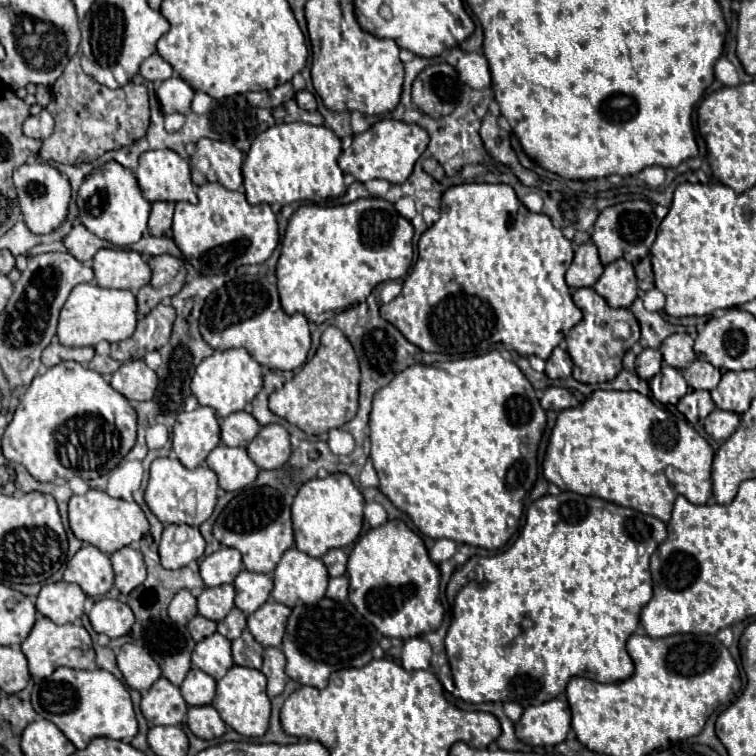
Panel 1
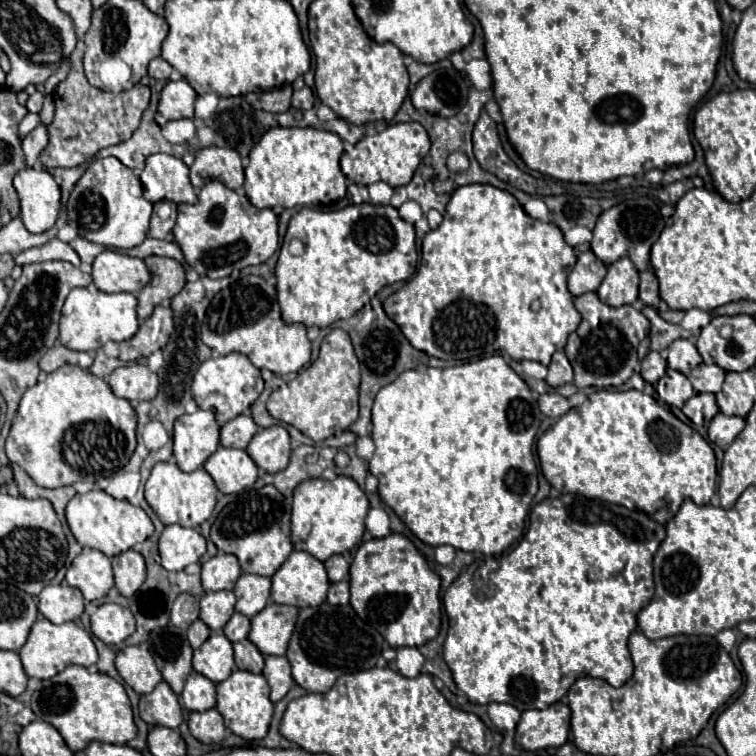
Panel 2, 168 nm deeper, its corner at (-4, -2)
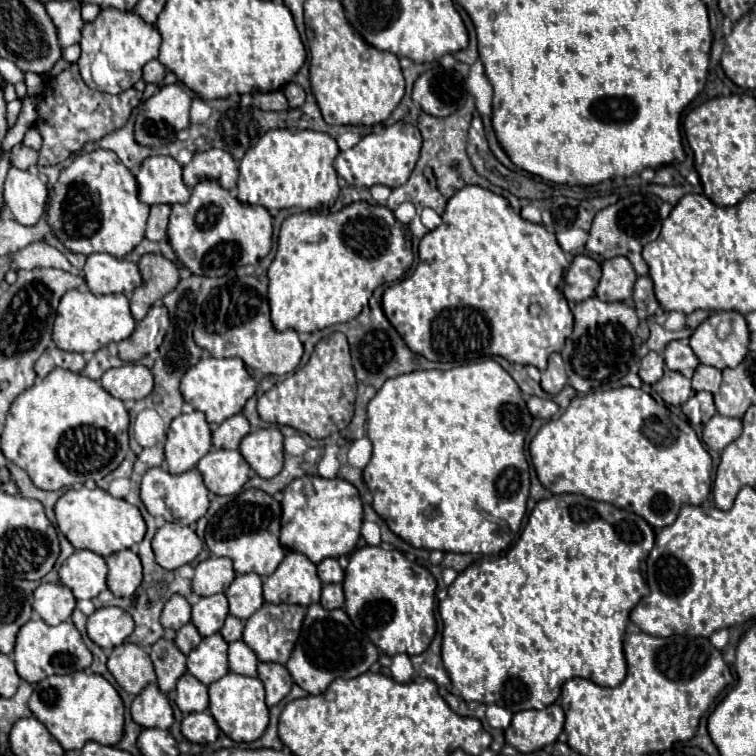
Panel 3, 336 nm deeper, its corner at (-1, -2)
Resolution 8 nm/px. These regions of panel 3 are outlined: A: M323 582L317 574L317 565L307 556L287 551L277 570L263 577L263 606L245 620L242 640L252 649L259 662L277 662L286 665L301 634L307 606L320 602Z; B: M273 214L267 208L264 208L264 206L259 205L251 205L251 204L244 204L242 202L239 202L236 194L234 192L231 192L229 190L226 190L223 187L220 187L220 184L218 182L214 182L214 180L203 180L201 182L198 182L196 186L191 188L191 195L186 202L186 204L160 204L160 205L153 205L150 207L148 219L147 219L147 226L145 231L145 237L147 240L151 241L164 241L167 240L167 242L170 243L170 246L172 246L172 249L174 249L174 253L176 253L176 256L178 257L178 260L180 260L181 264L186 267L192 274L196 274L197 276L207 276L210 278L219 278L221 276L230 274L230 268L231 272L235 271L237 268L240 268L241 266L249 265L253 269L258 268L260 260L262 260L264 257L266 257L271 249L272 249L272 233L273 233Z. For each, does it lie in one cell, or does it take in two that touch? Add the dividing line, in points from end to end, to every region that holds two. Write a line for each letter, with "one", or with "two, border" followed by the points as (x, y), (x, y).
A: two, border (265, 601), (272, 603), (287, 602), (306, 607)
B: two, border (171, 205), (166, 229), (167, 239)

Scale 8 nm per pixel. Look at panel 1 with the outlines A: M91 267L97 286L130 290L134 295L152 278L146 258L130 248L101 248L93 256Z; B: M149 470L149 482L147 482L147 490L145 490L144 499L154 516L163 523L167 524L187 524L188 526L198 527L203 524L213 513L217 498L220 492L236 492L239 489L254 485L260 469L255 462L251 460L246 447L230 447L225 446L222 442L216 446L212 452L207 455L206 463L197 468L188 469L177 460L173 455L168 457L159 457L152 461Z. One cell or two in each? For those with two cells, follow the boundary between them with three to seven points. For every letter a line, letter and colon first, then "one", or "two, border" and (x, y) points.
A: one
B: two, border (204, 464), (215, 474), (217, 485), (221, 491)

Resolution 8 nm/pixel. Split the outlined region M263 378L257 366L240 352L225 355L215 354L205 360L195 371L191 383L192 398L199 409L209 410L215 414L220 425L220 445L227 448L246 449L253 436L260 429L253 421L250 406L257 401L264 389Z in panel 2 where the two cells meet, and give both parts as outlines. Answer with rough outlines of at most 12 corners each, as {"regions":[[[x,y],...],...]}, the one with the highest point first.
{"regions":[[[240,352],[195,371],[192,398],[219,425],[249,412],[264,389]],[[246,412],[220,425],[220,445],[246,449],[260,426]]]}

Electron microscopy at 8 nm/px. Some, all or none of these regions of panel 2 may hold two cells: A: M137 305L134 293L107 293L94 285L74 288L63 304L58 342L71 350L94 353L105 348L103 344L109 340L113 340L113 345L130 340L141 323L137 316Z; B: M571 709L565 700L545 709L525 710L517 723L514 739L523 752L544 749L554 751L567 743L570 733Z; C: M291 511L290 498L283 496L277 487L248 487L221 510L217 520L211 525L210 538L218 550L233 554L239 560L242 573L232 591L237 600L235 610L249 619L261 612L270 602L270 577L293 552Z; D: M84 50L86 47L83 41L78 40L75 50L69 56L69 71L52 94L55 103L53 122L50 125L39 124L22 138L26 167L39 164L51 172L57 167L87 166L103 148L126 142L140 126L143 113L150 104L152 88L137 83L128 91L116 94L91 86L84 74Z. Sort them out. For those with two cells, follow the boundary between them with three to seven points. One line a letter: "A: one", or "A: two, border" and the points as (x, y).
A: one
B: one
C: two, border (242, 573), (258, 573), (269, 577)
D: two, border (49, 125), (47, 130), (49, 135), (48, 142), (38, 155), (38, 163)

